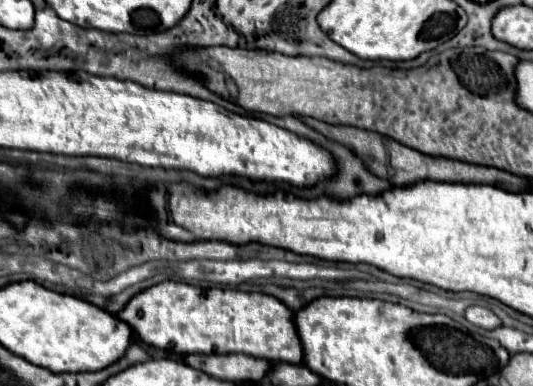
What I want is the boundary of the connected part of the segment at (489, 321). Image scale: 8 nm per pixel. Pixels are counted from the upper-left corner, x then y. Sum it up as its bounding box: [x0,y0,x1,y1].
[465,305,501,329]

